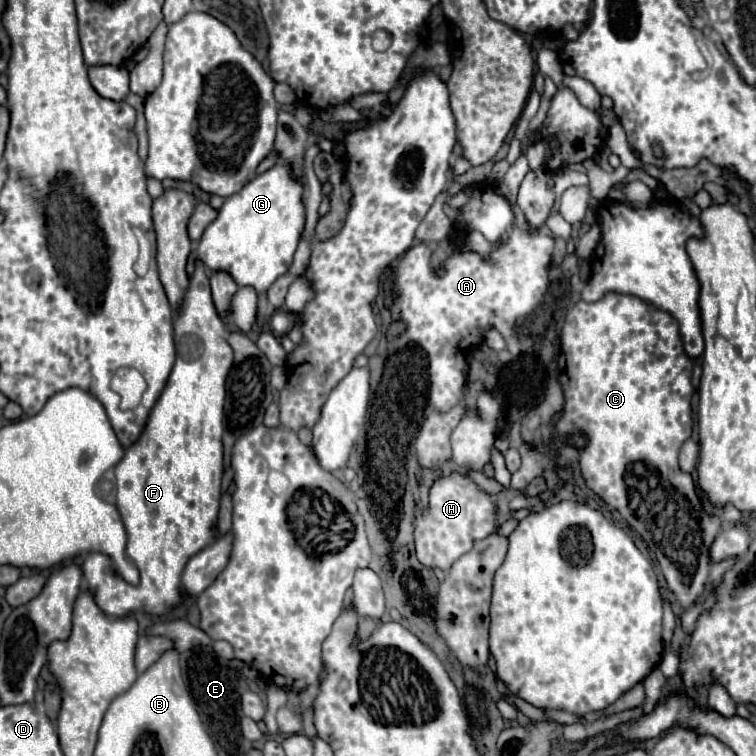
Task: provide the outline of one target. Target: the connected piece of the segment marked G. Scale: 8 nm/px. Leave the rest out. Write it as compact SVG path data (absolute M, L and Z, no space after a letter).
M284 162L258 174L244 190L226 198L218 218L204 230L198 248L190 254L188 274L194 270L194 260L202 260L210 270L226 270L238 286L254 286L256 292L266 292L292 266L306 224L304 192L304 180L294 178L292 168Z

